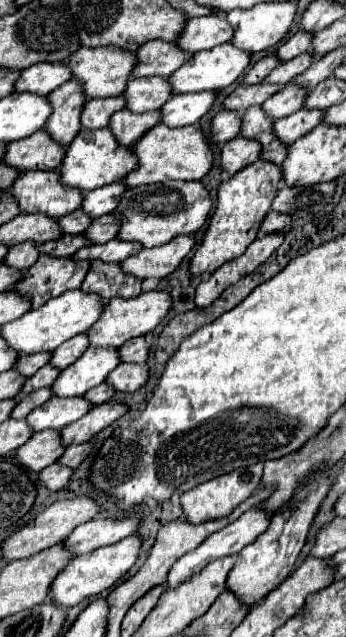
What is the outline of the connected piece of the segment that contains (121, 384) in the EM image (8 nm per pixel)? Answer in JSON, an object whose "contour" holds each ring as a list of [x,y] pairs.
{"contour":[[[120,363],[114,371],[108,373],[106,383],[114,387],[116,391],[136,391],[140,389],[148,379],[148,369],[146,365],[136,365],[136,363]]]}

